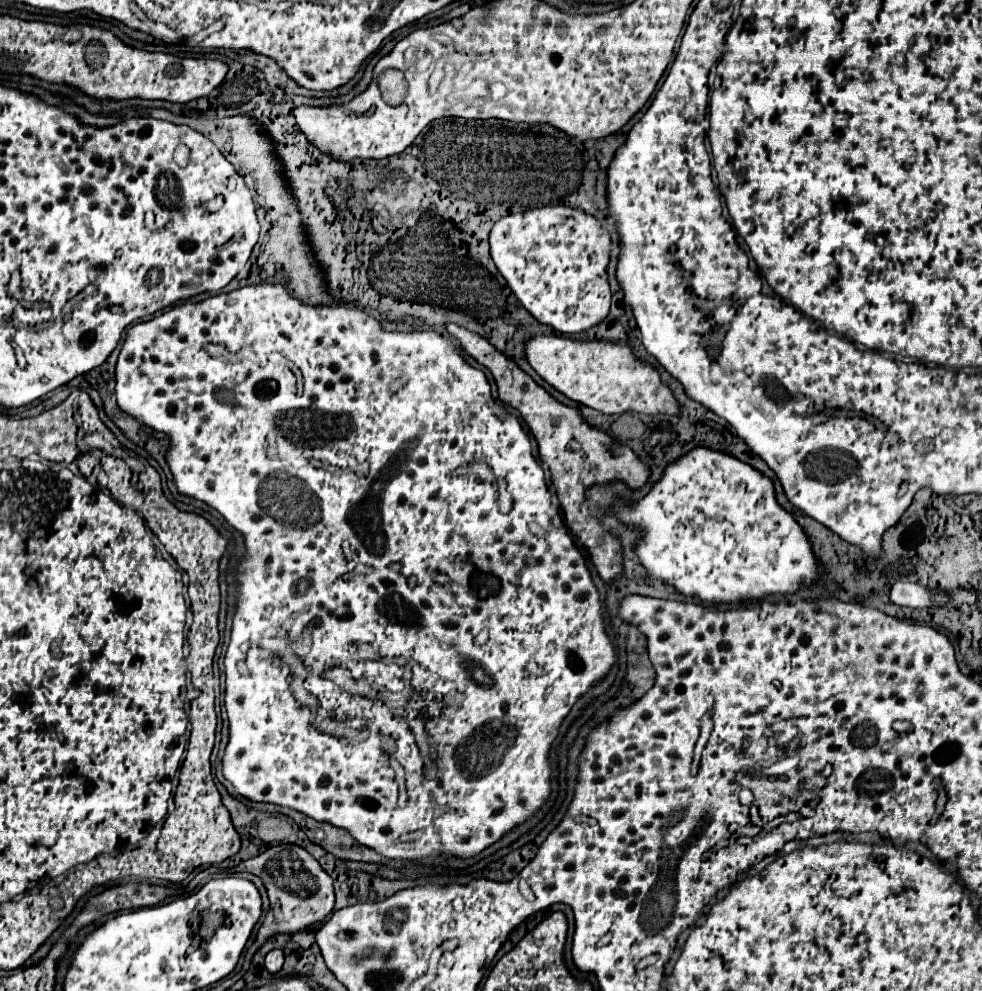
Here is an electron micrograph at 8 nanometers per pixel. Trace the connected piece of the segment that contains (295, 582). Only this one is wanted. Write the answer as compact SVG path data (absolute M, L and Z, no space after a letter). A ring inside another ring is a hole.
M255 284L255 286L245 286L245 288L237 288L237 290L233 290L233 292L229 292L229 294L217 294L217 296L211 296L211 298L207 298L207 300L203 300L203 302L197 302L197 304L195 304L195 302L183 302L183 304L177 304L177 306L173 306L173 308L171 308L171 310L167 310L167 312L163 312L163 314L159 314L159 316L155 316L155 318L151 318L151 320L147 320L147 322L139 322L139 324L135 324L135 326L133 326L133 328L129 328L129 332L127 332L127 336L125 336L125 344L123 344L123 348L121 348L121 354L119 354L119 360L117 360L117 368L115 368L115 398L117 398L117 406L119 406L119 408L121 408L121 410L123 410L123 412L125 412L125 414L129 414L129 416L131 416L131 418L135 418L135 420L137 420L137 422L139 422L139 424L143 424L143 426L147 426L147 428L151 428L151 430L155 430L155 432L163 432L163 434L167 434L167 436L169 436L169 452L167 452L167 454L165 454L165 460L167 460L167 464L169 464L169 468L171 468L171 474L173 474L173 482L175 482L175 486L177 486L177 492L179 492L179 494L183 494L183 496L191 496L191 498L197 498L197 500L203 500L203 502L205 502L205 504L207 504L207 506L211 506L211 508L213 508L213 510L217 510L217 512L219 512L219 514L221 514L221 516L223 516L223 518L225 518L225 522L227 522L227 524L229 524L229 526L233 526L233 528L235 528L235 530L237 530L237 532L241 532L241 534L243 534L243 542L245 542L245 552L243 552L243 560L245 560L245 562L241 562L241 560L239 560L239 564L237 564L237 568L235 568L235 580L237 580L237 584L239 584L239 588L237 588L237 594L235 594L235 598L237 598L237 612L235 612L235 618L233 618L233 628L231 628L231 642L229 642L229 648L227 648L227 654L225 654L225 678L227 678L227 680L225 680L225 710L227 710L227 718L229 718L229 742L227 742L227 748L225 748L225 754L223 754L223 760L221 760L221 766L223 766L223 776L225 776L225 780L227 780L227 782L231 782L231 784L233 784L233 788L235 788L235 792L237 792L237 796L241 796L241 798L245 798L245 800L251 800L251 802L269 802L269 804L275 804L275 806L283 806L283 808L291 808L291 810L297 810L297 812L301 812L301 814L305 814L305 816L307 816L307 818L311 818L311 820L315 820L315 822L327 822L327 824L331 824L331 826L335 826L335 828L341 828L341 830L345 830L345 832L349 832L349 836L351 836L351 838L353 838L353 840L355 840L355 842L357 842L357 844L361 844L361 846L367 846L367 848L371 848L371 850L375 850L375 852L377 852L377 854L381 854L381 856L385 856L385 858L391 858L391 860L421 860L421 858L429 858L429 856L449 856L449 858L473 858L473 856L477 856L477 854L479 854L479 852L483 852L483 850L485 850L485 848L489 848L489 846L491 846L491 844L495 844L495 842L497 842L497 840L499 840L499 838L501 838L501 836L505 836L505 834L507 834L507 832L511 832L511 830L513 830L513 828L515 828L515 826L519 826L519 824L523 824L523 822L525 822L525 820L529 820L529 818L531 818L531 816L533 816L533 814L537 814L537 812L539 812L539 810L541 810L541 808L543 808L543 804L545 804L545 802L547 802L547 800L549 800L549 796L551 796L551 784L549 784L549 780L551 780L551 762L549 762L549 750L551 750L551 744L553 744L553 740L555 740L555 738L557 738L557 734L559 734L559 728L561 728L561 724L563 724L563 720L565 720L565 716L567 716L567 714L569 714L569 710L571 710L571 708L573 708L573 704L575 704L575 702L577 702L577 700L579 700L579 698L581 698L581 696L583 696L583 694L587 694L587 692L589 692L589 690L591 690L591 688L593 688L593 686L597 686L597 684L599 684L599 682L601 682L601 680L603 680L603 678L605 678L605 676L607 676L607 672L609 672L609 670L611 670L611 668L613 668L613 666L615 666L615 662L617 662L617 658L615 658L615 650L613 650L613 644L611 644L611 640L609 640L609 636L607 636L607 632L605 632L605 626L603 626L603 612L601 612L601 596L599 596L599 592L597 592L597 588L595 588L595 584L593 584L593 580L591 580L591 572L589 572L589 568L587 568L587 560L585 560L585 556L583 556L583 554L581 554L581 552L579 552L579 548L577 548L577 546L575 546L575 542L573 542L573 540L571 540L571 536L569 536L569 530L567 530L567 526L565 526L565 522L563 522L563 518L561 518L561 514L559 514L559 510L557 510L557 508L555 508L555 506L553 506L553 502L551 502L551 494L549 494L549 488L547 488L547 482L545 482L545 472L543 472L543 468L541 468L541 466L539 466L539 462L537 462L537 460L535 460L535 458L533 458L533 450L531 450L531 442L529 442L529 436L527 436L527 432L525 432L525 430L523 430L523 426L521 426L521 422L519 422L519 418L517 418L517 416L515 416L515 414L513 414L513 412L509 412L509 410L507 410L507 408L505 408L505 406L503 406L503 404L497 404L497 400L495 400L495 398L493 398L493 396L491 396L491 386L489 386L489 382L487 382L487 378L485 378L485 374L483 374L483 370L479 370L479 368L473 368L473 366L471 366L471 364L467 364L467 362L465 362L465 358L463 358L463 354L461 354L461 350L459 350L459 348L457 348L457 346L455 346L455 344L451 344L451 342L449 342L449 340L447 340L447 338L443 338L443 336L441 336L441 334L437 334L437 332L435 332L435 330L409 330L409 332L401 332L401 330L395 330L395 332L391 332L391 330L383 330L383 326L381 326L381 324L379 324L379 320L377 320L377 318L373 318L373 316L369 316L369 314L365 314L365 312L363 312L363 310L357 310L357 308L349 308L349 306L341 306L341 304L337 304L337 306L309 306L309 304L303 304L303 302L301 302L301 300L297 300L297 298L295 298L295 296L293 296L293 294L291 294L291 292L289 292L289 290L287 290L287 288L285 288L285 286L281 286L281 284ZM283 632L293 632L293 634L301 634L301 632L304 632L304 633L303 633L303 635L302 635L302 636L301 636L301 637L300 637L300 638L298 638L298 639L297 639L297 640L296 640L296 641L295 641L295 642L294 642L294 643L293 643L293 644L292 644L292 647L293 647L293 649L294 649L294 651L295 651L295 653L296 653L296 655L297 655L297 656L298 656L298 657L299 657L299 658L300 658L300 659L301 659L301 660L302 660L302 661L303 661L303 663L304 663L304 664L305 664L305 666L306 666L306 667L307 667L307 668L308 668L308 669L309 669L309 672L308 672L308 674L307 674L307 676L306 676L306 678L305 678L305 681L304 681L304 688L305 688L305 689L306 689L306 690L308 690L308 691L309 691L309 692L310 692L310 693L312 693L312 694L313 694L313 695L314 695L314 696L315 696L315 697L316 697L316 698L317 698L317 699L318 699L318 701L319 701L319 708L318 708L318 713L317 713L317 716L316 716L316 718L315 718L315 721L323 721L323 719L327 719L327 718L328 718L328 719L329 719L329 718L331 718L331 714L332 714L332 718L331 718L331 719L334 719L334 734L321 734L321 732L317 732L317 730L313 730L313 728L311 728L311 724L310 724L310 720L311 720L311 718L310 718L310 716L307 716L307 710L305 710L305 708L301 708L301 706L299 706L299 704L297 704L297 700L295 700L295 698L293 698L293 692L291 692L291 684L289 684L289 668L287 668L287 666L285 666L285 664L281 664L281 662L279 662L279 658L275 658L275 656L273 656L273 654L263 654L263 656L261 656L261 658L259 658L259 666L257 666L257 668L253 668L253 666L247 666L247 664L245 664L245 670L239 670L239 662L241 662L241 660L243 660L243 662L247 662L247 652L245 652L245 654L243 654L243 652L241 652L241 646L243 646L243 644L249 644L249 646L251 646L251 644L255 644L255 640L259 640L259 638L277 638L277 636L283 636ZM337 666L339 666L339 668L345 668L345 669L348 669L348 670L349 670L349 672L350 672L350 674L351 674L351 676L352 676L352 678L353 678L353 679L354 679L354 680L355 680L355 681L359 681L359 684L360 684L360 686L363 686L363 688L364 688L364 689L359 689L359 694L360 694L360 693L361 693L361 692L366 692L366 696L367 696L367 697L363 697L363 696L351 696L351 695L350 695L350 694L348 694L348 693L347 693L347 692L345 692L345 691L343 691L343 690L342 690L342 689L341 689L341 688L340 688L340 687L338 687L338 686L337 686L337 685L336 685L336 684L335 684L335 683L333 683L333 682L332 682L332 680L331 680L331 679L329 679L329 678L327 678L327 677L323 677L323 676L322 676L322 672L323 672L323 671L324 671L324 670L327 670L327 669L329 669L329 668L337 668ZM404 689L405 689L405 691L416 691L416 692L418 692L418 693L419 693L419 694L420 694L420 695L421 695L421 698L409 698L409 699L408 699L408 702L407 702L407 703L402 703L402 705L399 705L399 707L398 707L398 708L397 708L397 709L396 709L396 710L395 710L395 711L393 711L393 710L391 710L391 709L390 709L390 708L389 708L389 707L388 707L388 705L387 705L387 702L386 702L386 701L385 701L385 693L383 693L383 692L385 692L385 691L389 691L389 692L391 692L391 693L392 693L392 694L397 694L397 693L401 693L401 692L402 692L402 691L403 691L403 690L404 690ZM372 697L376 697L376 698L377 698L377 699L378 699L378 714L371 714L371 716L372 716L372 717L370 717L370 716L369 716L369 714L370 714L370 712L371 712L371 711L369 711L369 710L371 710L371 708L372 708L372 706L373 706L373 702L375 702L375 701L373 701L373 700L372 700ZM416 719L420 719L420 722L419 722L419 723L421 723L421 719L423 719L423 720L424 720L424 722L425 722L425 729L426 729L426 731L427 731L427 734L428 734L428 735L429 735L429 740L428 740L428 742L429 742L429 744L430 744L430 746L431 746L431 749L432 749L432 750L434 750L434 751L435 751L435 754L434 754L434 755L433 755L433 757L432 757L432 758L433 758L433 761L434 761L434 762L435 762L435 764L436 764L436 766L437 766L437 775L436 775L436 778L434 778L434 779L432 779L432 780L426 780L426 779L425 779L425 777L424 777L424 772L425 772L425 766L424 766L424 762L423 762L423 758L422 758L422 756L421 756L421 754L420 754L420 751L419 751L419 748L418 748L418 745L417 745L417 743L416 743L416 738L415 738L415 735L414 735L414 732L413 732L413 731L412 731L412 729L411 729L411 728L410 728L410 727L409 727L409 722L415 722L415 723L417 723L417 722L416 722ZM354 721L355 721L355 723L356 723L356 724L357 724L357 722L358 722L358 728L359 728L359 729L362 729L362 728L364 728L364 727L367 727L367 728L368 728L368 729L370 729L370 730L371 730L371 731L372 731L372 732L371 732L371 733L370 733L370 734L369 734L369 737L368 737L368 739L367 739L367 740L366 740L366 742L349 742L349 726L350 726L350 725L349 725L349 722L353 722L353 723L354 723Z

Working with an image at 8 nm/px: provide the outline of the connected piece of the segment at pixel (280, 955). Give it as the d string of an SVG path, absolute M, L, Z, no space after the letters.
M271 950L271 952L265 956L265 968L267 968L271 974L275 974L275 972L281 970L284 960L285 956L283 950Z

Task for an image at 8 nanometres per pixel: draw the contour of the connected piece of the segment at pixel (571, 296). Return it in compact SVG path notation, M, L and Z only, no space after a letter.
M541 206L523 214L509 214L495 222L489 234L491 258L507 280L519 302L541 322L561 334L577 334L599 324L611 306L607 264L611 256L611 234L593 216L569 206Z

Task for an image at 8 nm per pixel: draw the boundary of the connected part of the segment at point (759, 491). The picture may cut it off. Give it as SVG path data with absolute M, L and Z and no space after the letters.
M709 448L691 450L687 456L667 466L663 478L643 500L637 504L617 500L613 514L625 524L645 530L635 552L651 576L687 596L699 596L711 604L747 598L759 600L767 594L795 592L801 584L811 584L821 574L821 566L813 556L803 528L777 504L773 482L749 464L723 452Z

